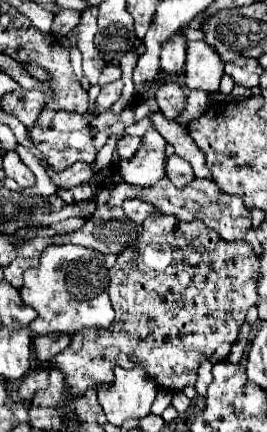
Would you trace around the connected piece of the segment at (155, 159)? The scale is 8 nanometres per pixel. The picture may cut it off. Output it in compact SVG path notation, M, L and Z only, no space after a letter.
M149 128L143 142L129 160L121 160L117 174L123 182L131 186L151 186L165 176L165 140L155 130Z

